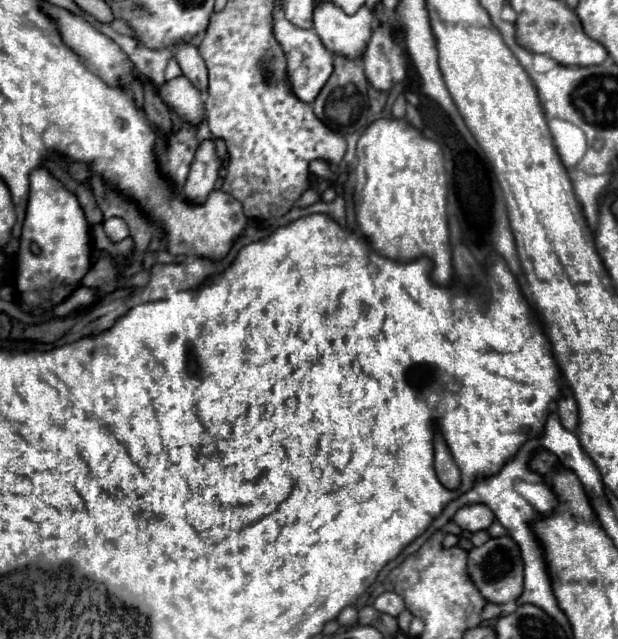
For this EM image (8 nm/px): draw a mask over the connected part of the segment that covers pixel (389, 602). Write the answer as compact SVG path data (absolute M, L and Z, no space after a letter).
M384 592L376 598L374 602L374 608L378 612L384 612L384 614L390 614L390 616L398 616L402 610L406 610L404 606L404 600L396 594L396 592Z

